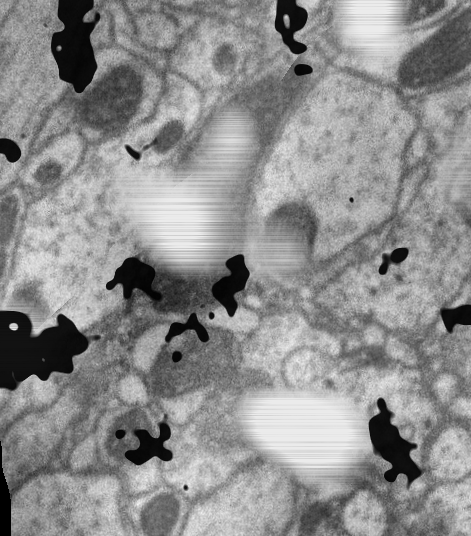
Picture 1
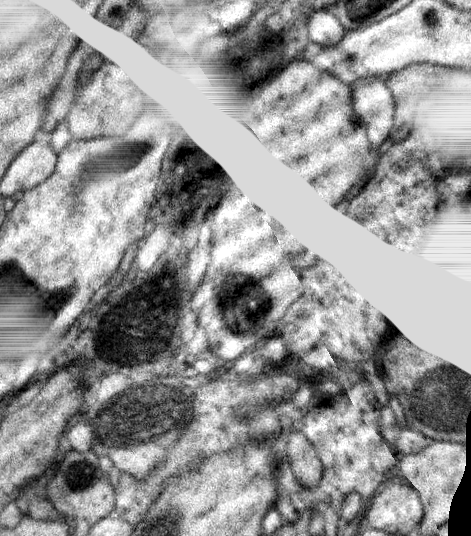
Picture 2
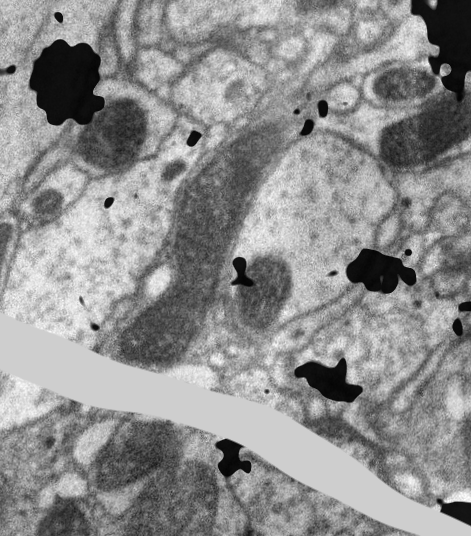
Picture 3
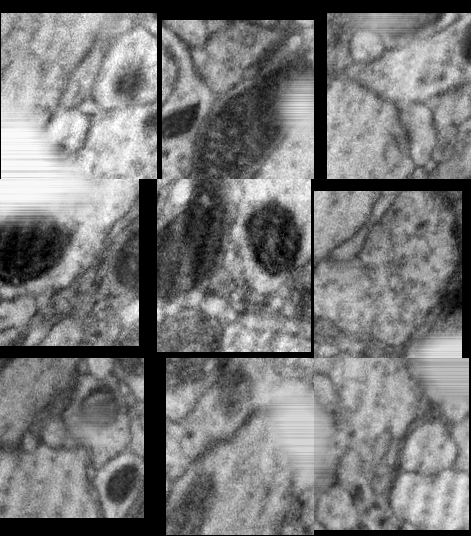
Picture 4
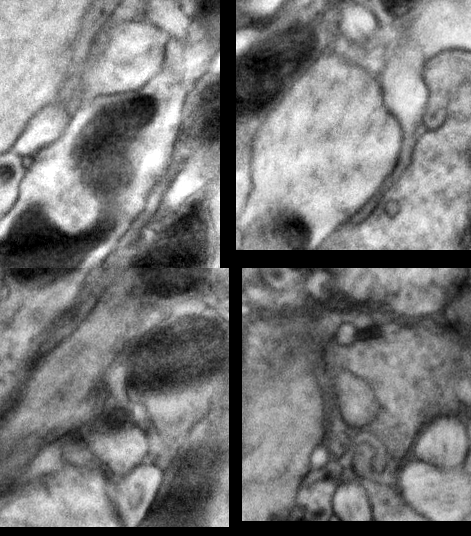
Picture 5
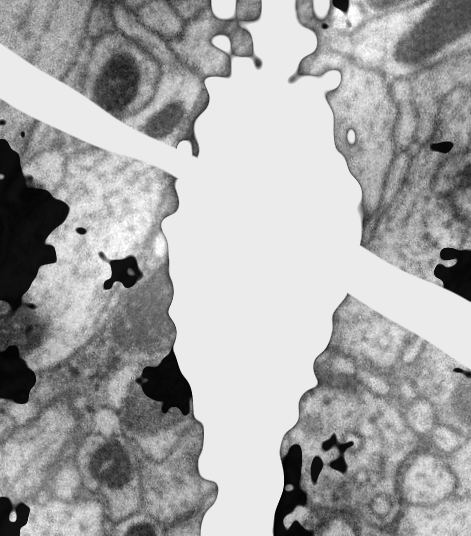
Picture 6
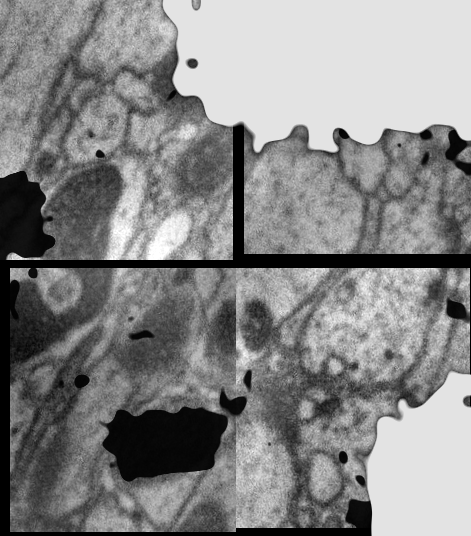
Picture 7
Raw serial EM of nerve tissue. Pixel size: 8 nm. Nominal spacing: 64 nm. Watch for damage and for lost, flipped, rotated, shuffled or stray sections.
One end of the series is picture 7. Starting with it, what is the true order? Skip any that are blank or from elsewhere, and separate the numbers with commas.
7, 5, 2, 4, 6, 1, 3

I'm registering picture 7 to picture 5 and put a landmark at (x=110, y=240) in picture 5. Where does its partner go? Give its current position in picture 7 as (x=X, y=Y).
(x=96, y=316)

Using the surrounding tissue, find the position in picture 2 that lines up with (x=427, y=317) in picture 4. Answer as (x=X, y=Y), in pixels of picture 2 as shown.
(x=375, y=338)

